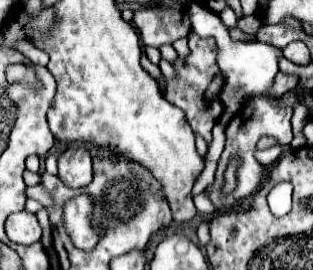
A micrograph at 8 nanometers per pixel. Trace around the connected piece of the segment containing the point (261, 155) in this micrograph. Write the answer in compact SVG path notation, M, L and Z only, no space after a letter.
M267 148L267 150L257 150L257 160L263 166L273 166L281 156L281 148Z

